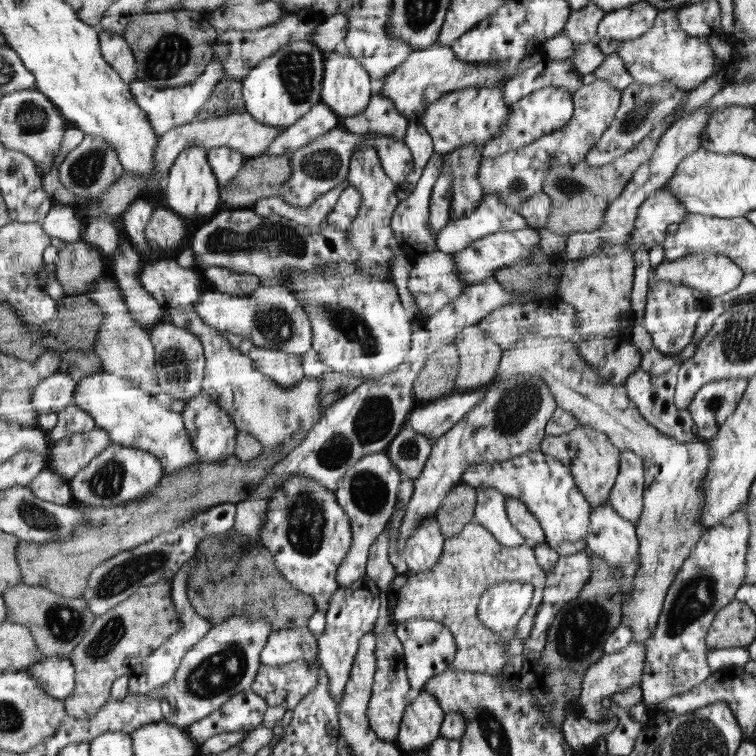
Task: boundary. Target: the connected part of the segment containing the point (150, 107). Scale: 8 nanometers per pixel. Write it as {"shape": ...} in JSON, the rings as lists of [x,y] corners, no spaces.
{"shape":[[[214,59],[208,64],[203,74],[196,81],[192,81],[190,85],[183,87],[172,87],[167,89],[157,89],[148,86],[147,83],[135,80],[130,82],[132,94],[136,98],[136,102],[140,106],[140,110],[144,110],[151,124],[154,126],[157,134],[164,134],[171,128],[186,125],[190,121],[196,119],[202,105],[208,100],[210,94],[214,90],[217,83],[225,76],[223,62]]]}

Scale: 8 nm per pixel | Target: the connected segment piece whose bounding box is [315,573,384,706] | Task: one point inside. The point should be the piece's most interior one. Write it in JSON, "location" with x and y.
{"location":[353,611]}

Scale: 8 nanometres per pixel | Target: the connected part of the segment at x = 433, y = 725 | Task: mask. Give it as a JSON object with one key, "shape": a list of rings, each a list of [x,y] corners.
{"shape":[[[425,691],[414,693],[400,723],[396,745],[403,753],[425,751],[431,742],[441,736],[439,732],[445,717],[443,707],[439,705],[437,698]]]}

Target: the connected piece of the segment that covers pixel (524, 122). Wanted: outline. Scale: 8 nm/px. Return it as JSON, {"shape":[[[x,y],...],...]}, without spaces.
{"shape":[[[548,87],[537,90],[527,97],[521,98],[514,105],[508,106],[510,108],[509,118],[507,118],[499,136],[485,144],[482,150],[483,156],[486,158],[499,157],[508,151],[515,151],[523,146],[530,145],[538,138],[554,133],[566,126],[574,116],[573,95],[566,87]]]}

